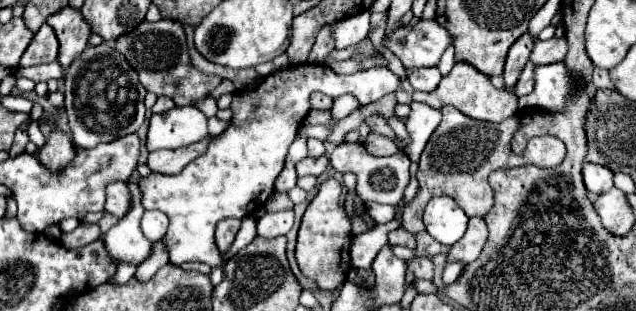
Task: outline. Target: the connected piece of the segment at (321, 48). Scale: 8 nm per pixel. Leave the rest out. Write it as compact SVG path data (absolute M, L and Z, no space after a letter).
M324 27L324 29L320 29L320 33L316 37L316 43L314 43L306 63L324 63L326 57L332 53L332 49L334 49L334 41L330 37L328 27Z

